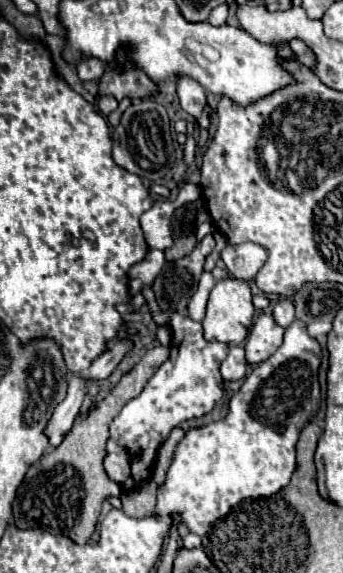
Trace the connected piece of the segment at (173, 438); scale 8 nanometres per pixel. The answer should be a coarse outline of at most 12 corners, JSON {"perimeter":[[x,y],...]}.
{"perimeter":[[183,426],[171,430],[161,444],[155,468],[157,486],[163,484],[165,472],[171,464],[173,450],[183,438]]}

